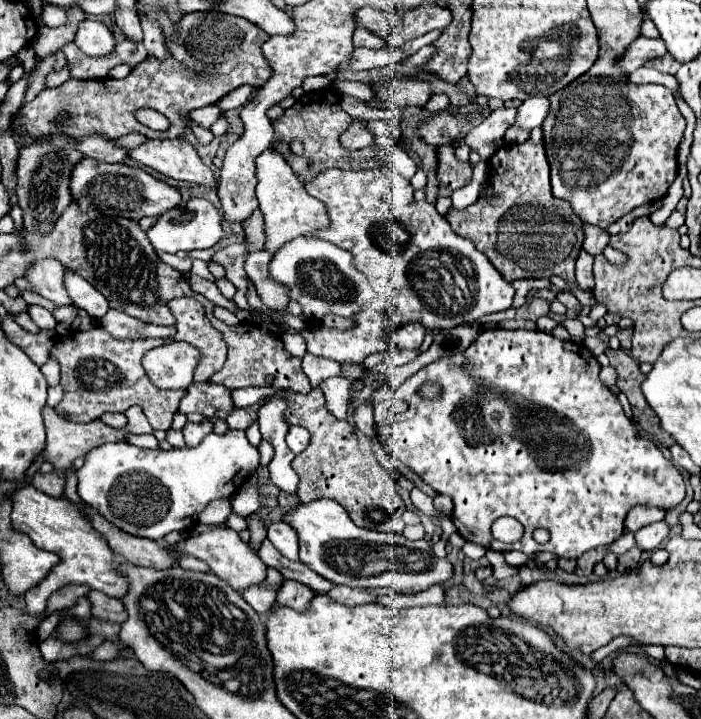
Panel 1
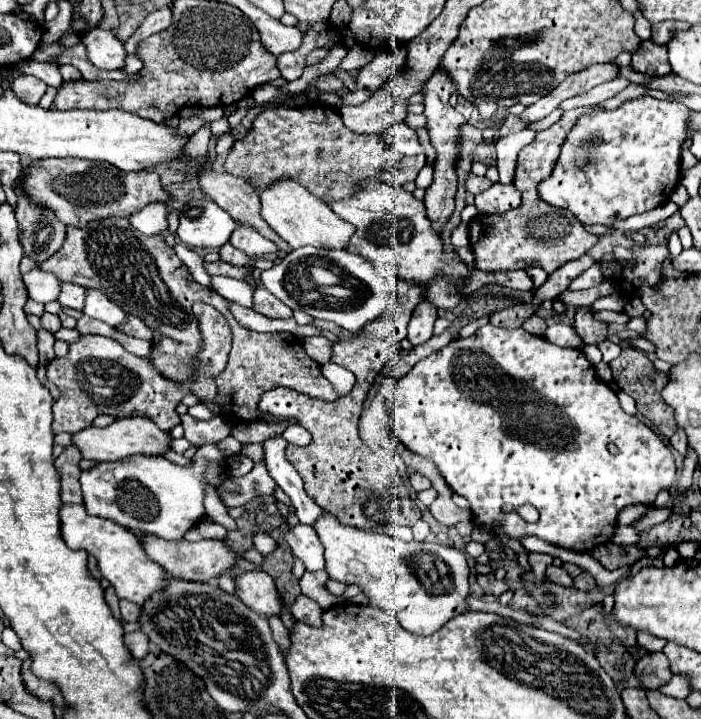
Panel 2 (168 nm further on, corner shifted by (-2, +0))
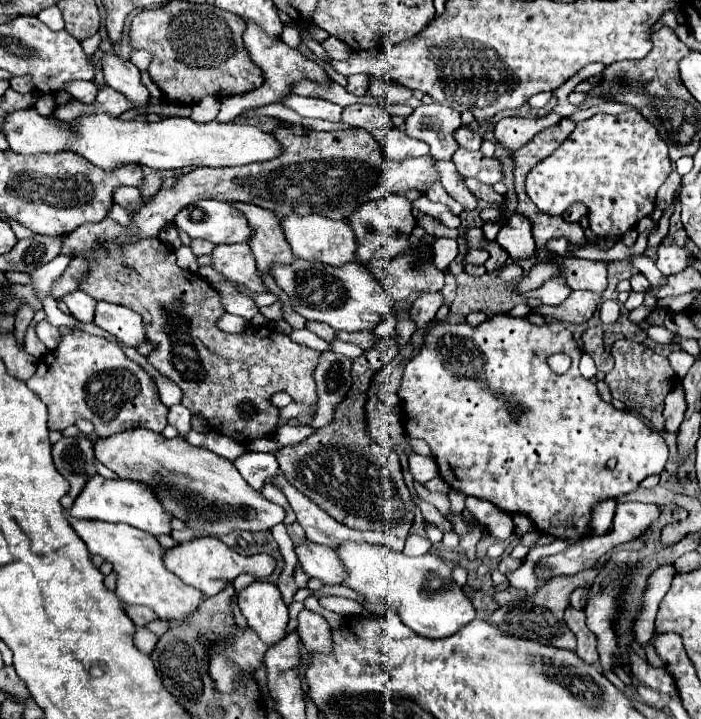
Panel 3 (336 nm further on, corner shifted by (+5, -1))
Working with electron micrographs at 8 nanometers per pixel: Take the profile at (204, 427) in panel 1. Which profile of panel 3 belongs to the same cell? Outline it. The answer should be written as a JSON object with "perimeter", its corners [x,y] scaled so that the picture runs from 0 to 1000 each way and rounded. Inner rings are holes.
{"perimeter":[[[252,562],[252,565],[241,567],[241,579],[238,581],[241,581],[241,590],[255,598],[255,606],[264,609],[267,601],[272,598],[272,573],[267,567],[261,567],[258,562]]]}

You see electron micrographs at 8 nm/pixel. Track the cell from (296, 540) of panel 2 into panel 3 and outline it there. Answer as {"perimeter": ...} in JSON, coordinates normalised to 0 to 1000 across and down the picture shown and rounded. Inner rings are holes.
{"perimeter":[[[432,748],[421,759],[421,771],[424,771],[432,793],[447,804],[458,804],[466,812],[484,812],[492,804],[486,779],[466,759],[452,759],[449,754]]]}

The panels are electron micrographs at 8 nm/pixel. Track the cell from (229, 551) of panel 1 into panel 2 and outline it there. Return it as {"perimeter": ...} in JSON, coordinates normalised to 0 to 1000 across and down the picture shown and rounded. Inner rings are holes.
{"perimeter":[[[357,794],[357,797],[342,800],[337,805],[337,819],[340,819],[340,830],[362,853],[374,858],[388,858],[388,855],[399,858],[402,855],[405,839],[391,814],[391,805],[382,797]]]}

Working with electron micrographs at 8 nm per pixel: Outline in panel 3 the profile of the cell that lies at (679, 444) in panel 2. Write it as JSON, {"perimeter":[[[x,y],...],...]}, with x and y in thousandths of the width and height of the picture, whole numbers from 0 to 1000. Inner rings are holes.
{"perimeter":[[[963,540],[951,548],[949,554],[949,598],[951,601],[966,601],[969,590],[974,587],[974,573],[977,573],[977,551],[974,551],[974,540]]]}

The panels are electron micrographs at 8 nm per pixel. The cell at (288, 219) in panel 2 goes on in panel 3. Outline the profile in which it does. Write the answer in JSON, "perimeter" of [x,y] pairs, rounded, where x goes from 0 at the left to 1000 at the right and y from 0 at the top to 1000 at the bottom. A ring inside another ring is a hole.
{"perimeter":[[[409,298],[404,300],[404,323],[409,325],[409,337],[418,353],[427,359],[452,362],[452,364],[472,367],[472,370],[489,370],[495,364],[506,364],[506,356],[504,356],[506,328],[501,317],[495,314],[495,309],[469,306],[469,303],[461,303],[458,298],[438,298],[438,300]]]}

